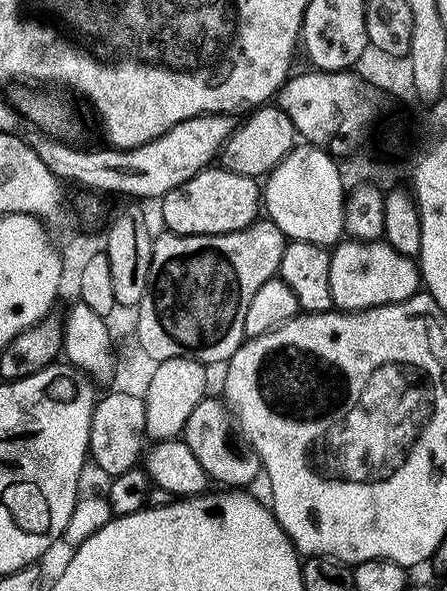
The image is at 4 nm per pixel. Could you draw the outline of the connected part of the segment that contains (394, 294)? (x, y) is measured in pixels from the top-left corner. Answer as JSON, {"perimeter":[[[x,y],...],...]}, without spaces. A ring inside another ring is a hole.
{"perimeter":[[[346,238],[333,245],[328,266],[328,286],[332,286],[332,302],[337,311],[363,312],[369,308],[379,308],[410,299],[420,288],[420,268],[411,257],[400,254],[382,240]]]}

